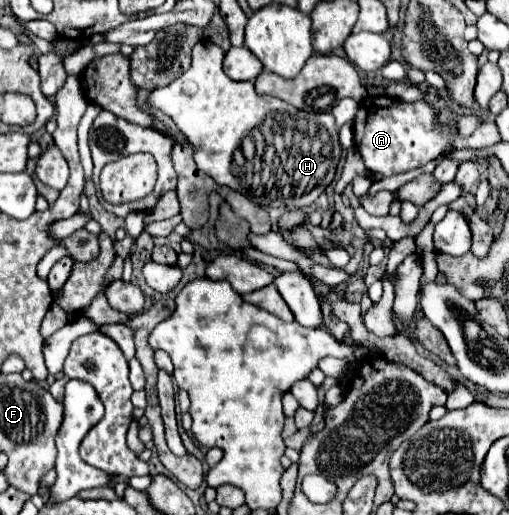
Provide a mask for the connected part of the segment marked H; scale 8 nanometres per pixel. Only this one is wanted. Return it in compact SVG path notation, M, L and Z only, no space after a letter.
M201 40L193 48L191 68L165 88L149 94L147 104L163 114L171 116L187 140L195 148L195 164L201 172L211 176L217 184L229 186L235 192L247 196L259 206L309 206L325 188L333 182L341 156L335 118L329 112L303 112L295 106L255 92L253 82L235 82L225 76L223 64L225 52L209 42Z

